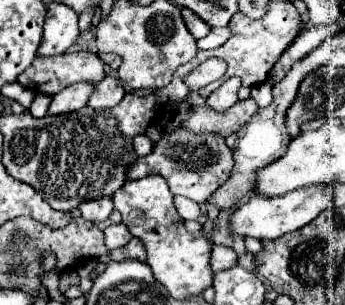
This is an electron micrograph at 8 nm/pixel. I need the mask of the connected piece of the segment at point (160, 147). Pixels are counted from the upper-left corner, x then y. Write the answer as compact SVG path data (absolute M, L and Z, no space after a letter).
M178 127L166 133L166 137L160 137L150 155L138 157L128 167L128 181L156 173L168 181L168 187L174 195L184 195L196 203L204 203L230 177L232 167L232 149L224 143L224 137L214 133L192 133L184 127Z

